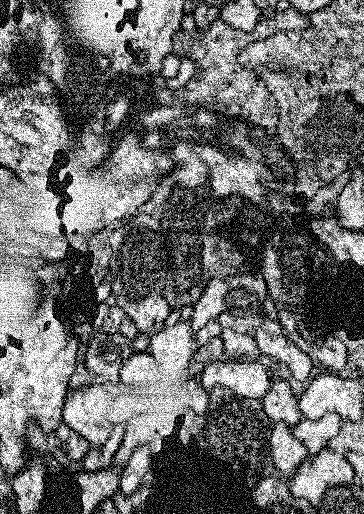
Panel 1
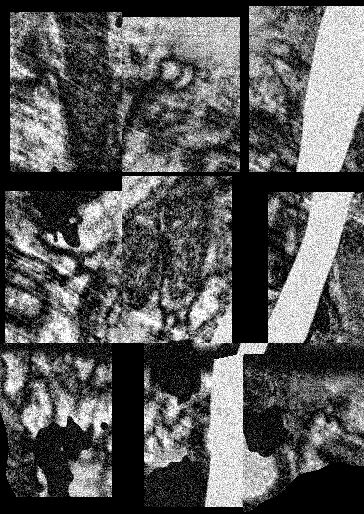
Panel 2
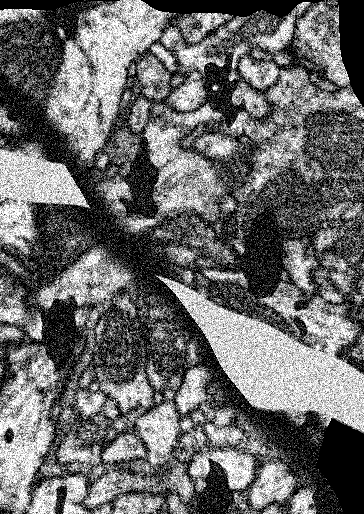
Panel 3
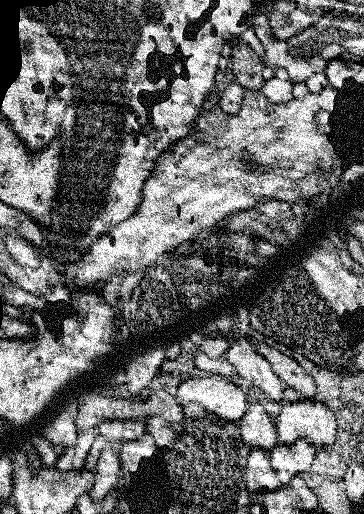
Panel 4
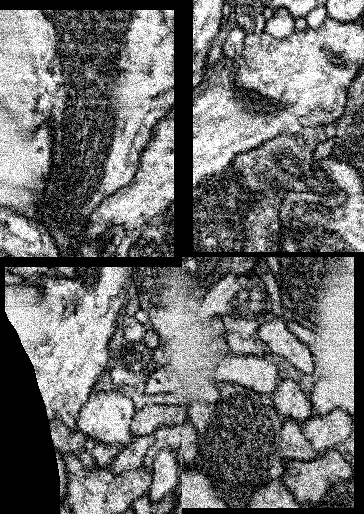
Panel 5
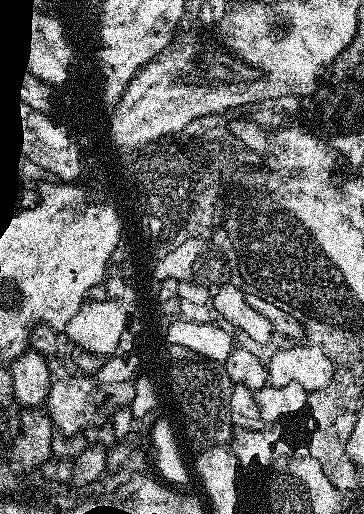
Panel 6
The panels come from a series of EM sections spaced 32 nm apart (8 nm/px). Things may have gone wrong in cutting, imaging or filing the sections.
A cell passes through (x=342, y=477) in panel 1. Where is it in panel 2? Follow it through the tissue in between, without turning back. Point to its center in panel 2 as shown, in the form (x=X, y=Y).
(x=363, y=408)

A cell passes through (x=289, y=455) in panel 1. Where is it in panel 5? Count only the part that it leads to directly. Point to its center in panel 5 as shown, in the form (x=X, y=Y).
(x=295, y=447)

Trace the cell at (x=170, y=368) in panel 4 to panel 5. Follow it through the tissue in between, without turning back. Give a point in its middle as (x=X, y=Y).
(x=218, y=347)

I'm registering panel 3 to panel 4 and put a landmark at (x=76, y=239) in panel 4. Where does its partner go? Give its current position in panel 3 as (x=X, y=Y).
(x=55, y=263)

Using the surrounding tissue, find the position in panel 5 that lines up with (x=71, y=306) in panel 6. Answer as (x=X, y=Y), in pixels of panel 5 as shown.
(x=80, y=395)

